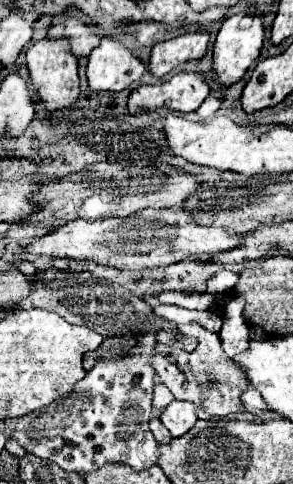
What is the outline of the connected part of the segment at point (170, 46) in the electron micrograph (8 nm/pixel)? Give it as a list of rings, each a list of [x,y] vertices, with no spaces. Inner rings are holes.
[[[196,30],[196,32],[186,32],[174,40],[158,42],[152,48],[150,70],[160,78],[172,72],[176,66],[184,64],[186,60],[202,58],[208,48],[208,40],[210,40],[208,32]]]

